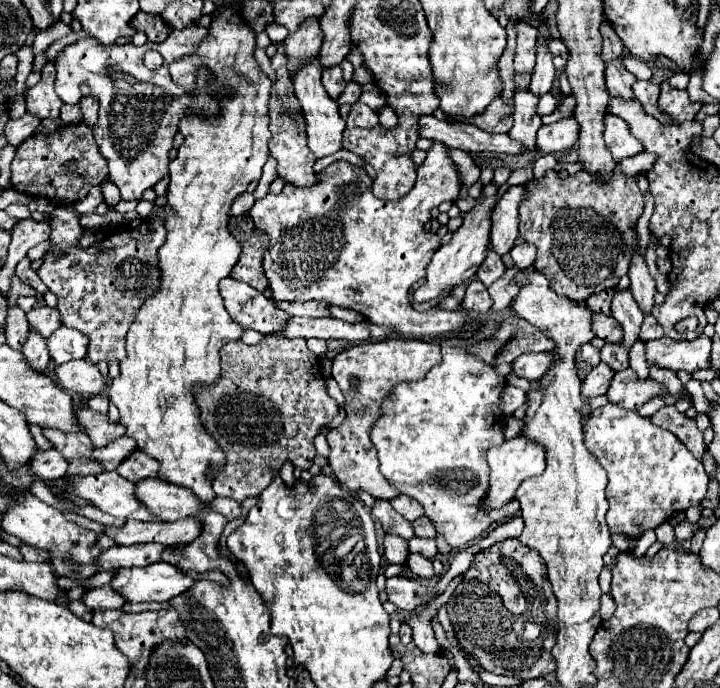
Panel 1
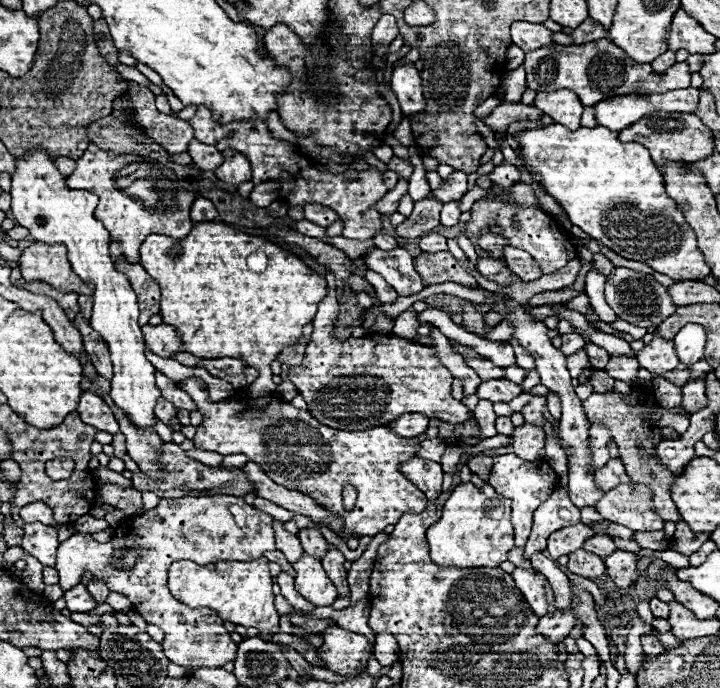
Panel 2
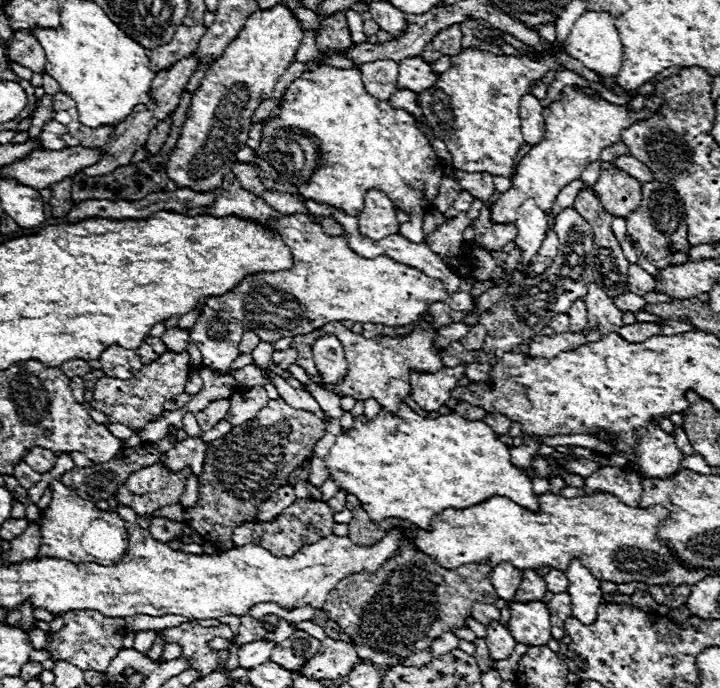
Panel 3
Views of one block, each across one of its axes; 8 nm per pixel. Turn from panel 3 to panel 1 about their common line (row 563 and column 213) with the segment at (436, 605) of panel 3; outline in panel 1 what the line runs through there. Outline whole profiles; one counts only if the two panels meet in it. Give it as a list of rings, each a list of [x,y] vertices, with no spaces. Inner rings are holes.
[[[276,334],[264,336],[260,344],[248,346],[240,340],[224,344],[222,352],[222,376],[212,386],[202,386],[196,390],[196,402],[200,408],[200,418],[206,430],[214,436],[226,454],[226,466],[214,474],[216,496],[232,498],[242,502],[248,496],[258,496],[270,480],[280,472],[284,460],[292,460],[294,466],[308,470],[316,456],[314,436],[318,430],[332,422],[338,414],[338,404],[328,396],[324,376],[320,370],[320,360],[314,352],[306,348],[304,338],[284,338]]]

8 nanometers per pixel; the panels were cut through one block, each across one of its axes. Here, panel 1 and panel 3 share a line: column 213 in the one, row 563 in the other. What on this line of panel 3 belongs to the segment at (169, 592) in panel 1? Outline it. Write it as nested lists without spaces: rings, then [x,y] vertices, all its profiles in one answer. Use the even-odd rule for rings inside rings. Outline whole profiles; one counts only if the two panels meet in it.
[[[572,560],[566,576],[570,580],[568,594],[572,596],[572,616],[584,624],[592,624],[596,618],[596,608],[602,602],[600,580],[596,580],[580,560]]]

